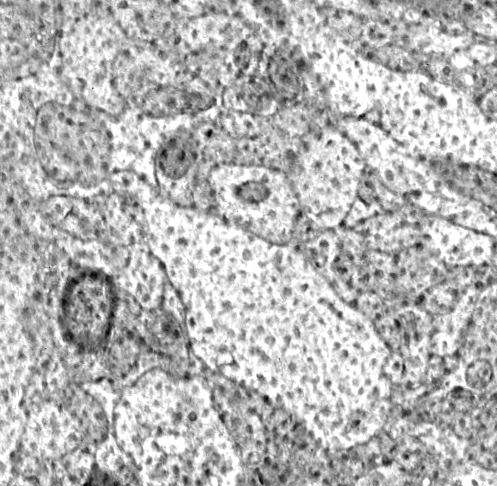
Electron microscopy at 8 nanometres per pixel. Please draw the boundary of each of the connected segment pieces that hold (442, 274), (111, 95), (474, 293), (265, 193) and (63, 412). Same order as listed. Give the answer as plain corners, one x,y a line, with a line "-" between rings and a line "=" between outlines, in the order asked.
423,245
406,248
396,256
396,295
406,302
417,302
430,288
443,283
450,271
=
97,5
83,16
76,18
62,16
61,35
56,32
55,38
62,54
60,70
62,82
88,107
103,111
110,116
120,115
126,102
114,85
114,61
121,50
123,37
124,32
109,8
=
475,286
466,287
451,311
433,316
431,354
441,358
457,355
481,291
=
219,164
207,180
216,200
214,212
225,220
273,244
294,241
293,230
302,209
288,174
264,166
=
46,399
29,406
27,423
21,438
21,449
39,461
61,460
63,456
78,448
83,441
79,420
63,405

